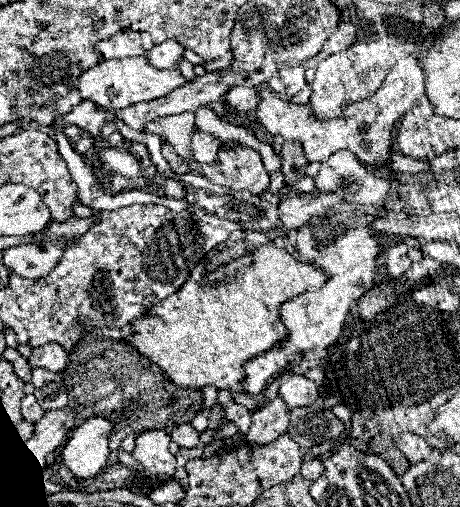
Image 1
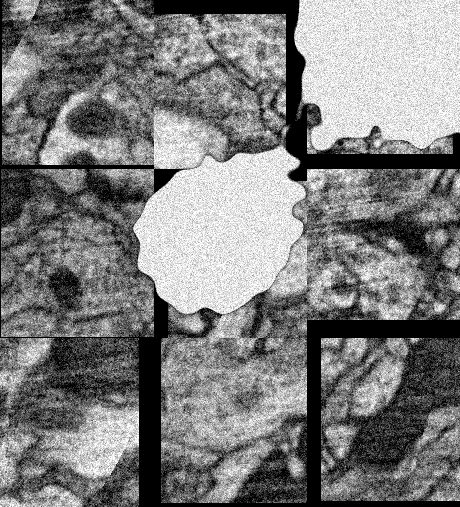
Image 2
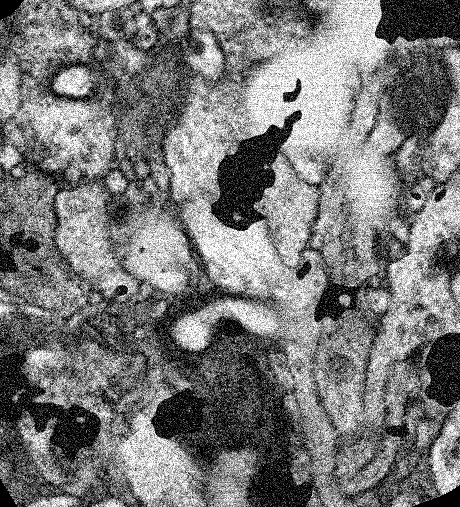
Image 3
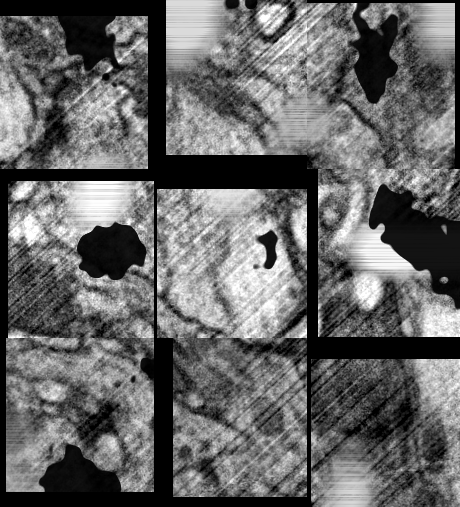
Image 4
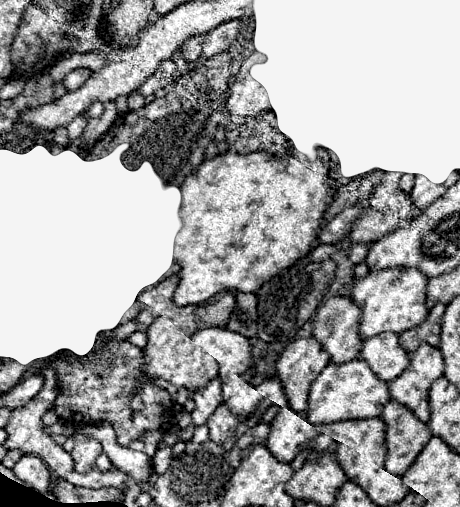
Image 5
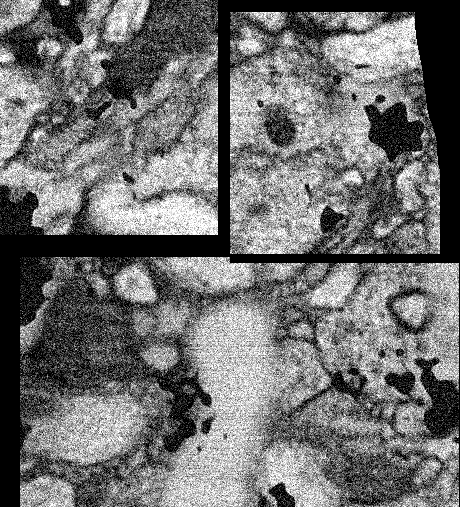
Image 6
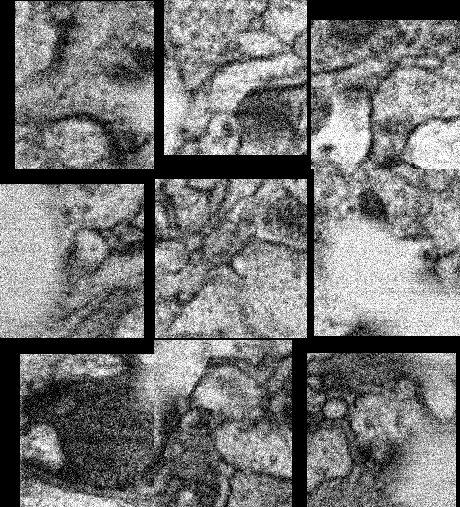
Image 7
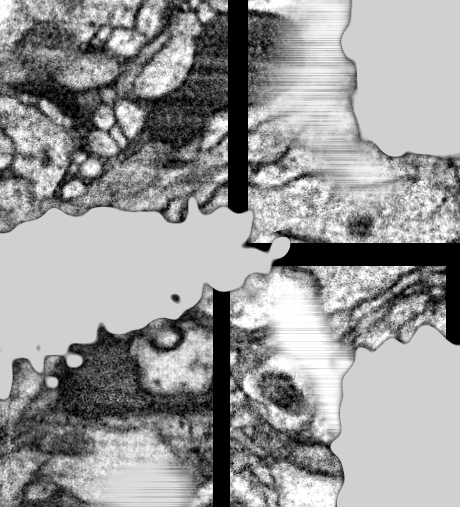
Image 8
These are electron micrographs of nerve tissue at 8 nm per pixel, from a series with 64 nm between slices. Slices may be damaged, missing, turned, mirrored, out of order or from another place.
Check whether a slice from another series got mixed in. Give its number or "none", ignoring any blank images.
5

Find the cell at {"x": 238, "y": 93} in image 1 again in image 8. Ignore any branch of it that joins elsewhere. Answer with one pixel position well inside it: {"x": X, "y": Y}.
{"x": 165, "y": 72}

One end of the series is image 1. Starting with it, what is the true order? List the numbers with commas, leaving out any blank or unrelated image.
1, 7, 3, 4, 6, 2, 8

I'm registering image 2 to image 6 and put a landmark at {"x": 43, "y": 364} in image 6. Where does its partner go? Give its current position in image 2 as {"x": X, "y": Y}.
{"x": 58, "y": 375}

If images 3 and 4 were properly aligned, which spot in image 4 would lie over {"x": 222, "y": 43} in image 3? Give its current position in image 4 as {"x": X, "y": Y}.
{"x": 120, "y": 126}

